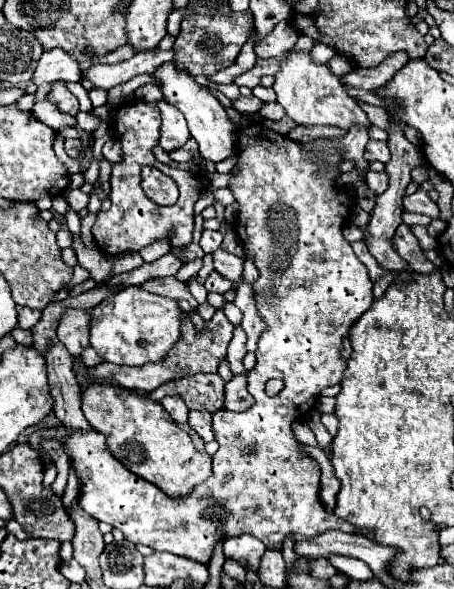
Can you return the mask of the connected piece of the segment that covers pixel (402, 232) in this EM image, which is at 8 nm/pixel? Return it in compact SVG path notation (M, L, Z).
M401 224L395 232L395 238L393 238L393 244L395 244L395 250L399 252L399 256L403 260L407 260L407 264L411 264L411 270L415 272L421 272L421 274L429 274L429 272L435 272L437 268L433 266L433 262L429 262L423 254L423 248L419 246L419 240L413 236L413 232L409 230L407 224Z

